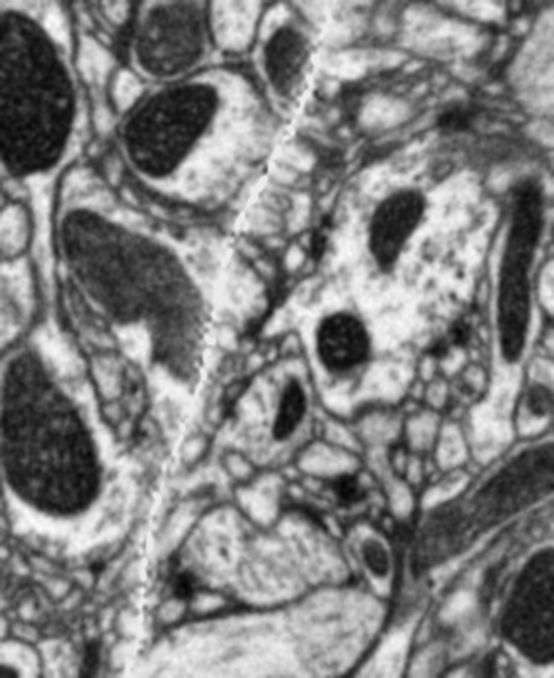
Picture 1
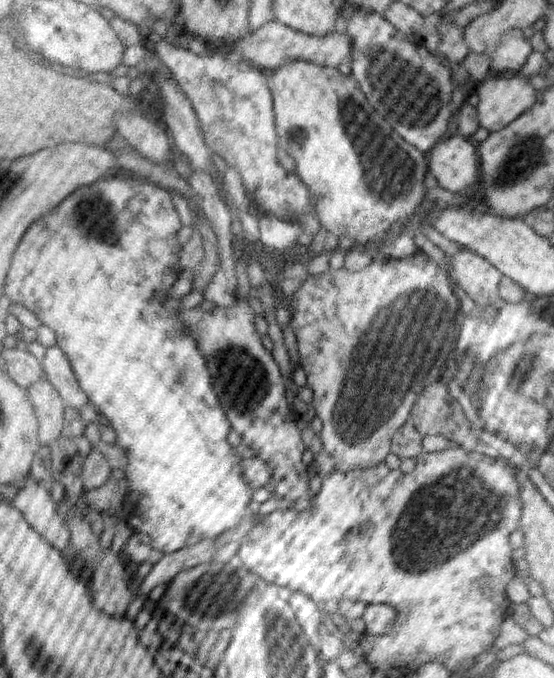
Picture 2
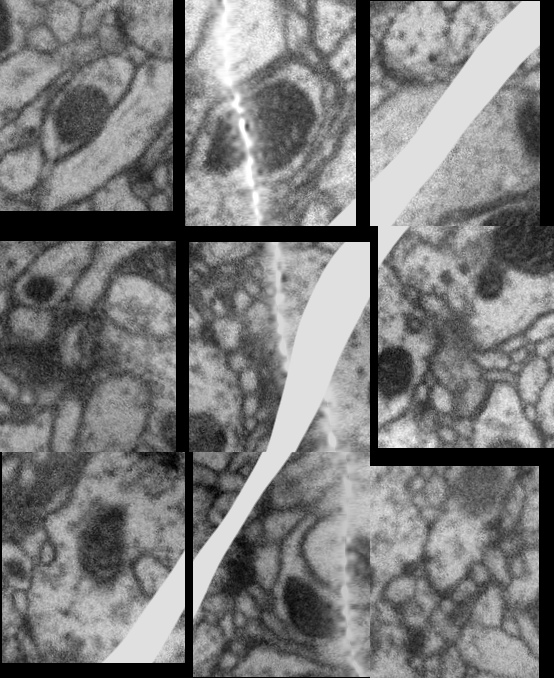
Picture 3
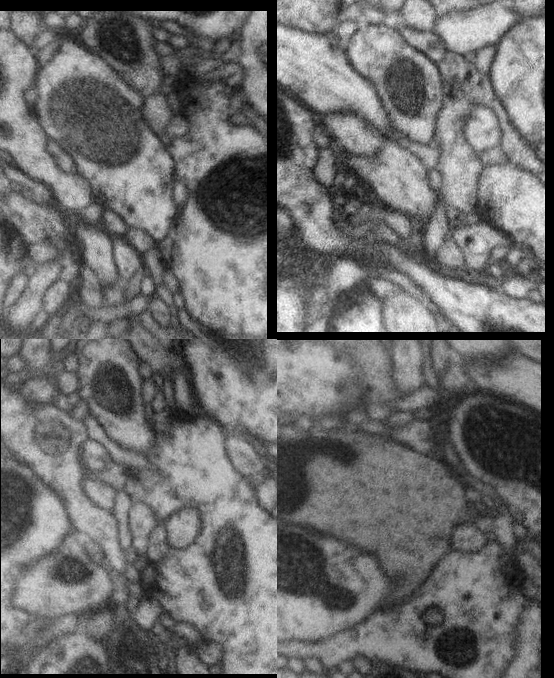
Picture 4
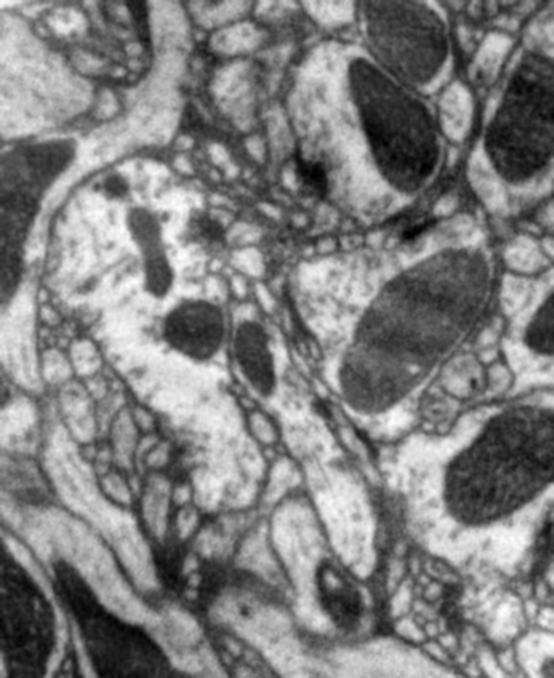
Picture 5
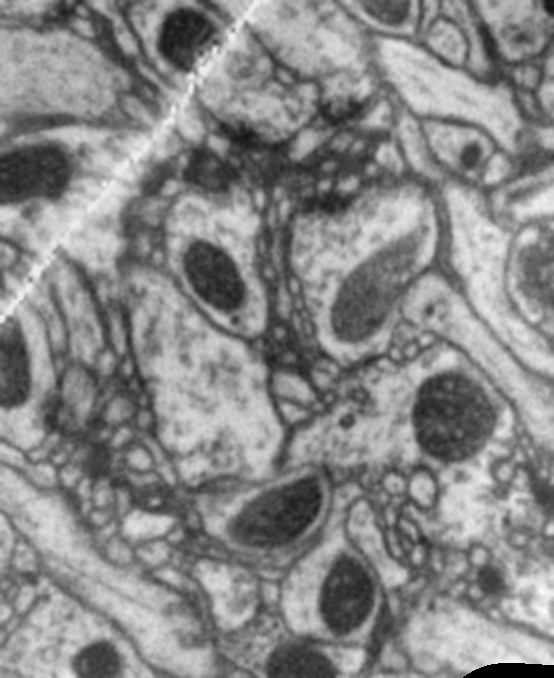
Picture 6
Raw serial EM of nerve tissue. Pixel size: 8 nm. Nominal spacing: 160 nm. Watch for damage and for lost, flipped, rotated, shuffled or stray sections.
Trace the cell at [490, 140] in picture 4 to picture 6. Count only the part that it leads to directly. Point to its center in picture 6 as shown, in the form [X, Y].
[450, 42]

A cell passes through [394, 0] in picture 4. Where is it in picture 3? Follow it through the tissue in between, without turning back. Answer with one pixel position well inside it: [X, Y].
[62, 17]

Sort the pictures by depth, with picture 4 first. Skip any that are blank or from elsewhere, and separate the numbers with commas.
4, 3, 6, 2, 5, 1

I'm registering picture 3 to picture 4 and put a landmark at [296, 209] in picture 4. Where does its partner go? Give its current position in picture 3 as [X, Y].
[231, 258]

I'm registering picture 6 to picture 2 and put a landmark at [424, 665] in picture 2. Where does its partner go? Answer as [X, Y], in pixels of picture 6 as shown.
[469, 552]

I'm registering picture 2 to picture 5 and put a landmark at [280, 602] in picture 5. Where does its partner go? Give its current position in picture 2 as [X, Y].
[224, 620]

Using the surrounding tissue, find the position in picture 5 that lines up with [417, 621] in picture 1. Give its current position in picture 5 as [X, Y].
[144, 611]

